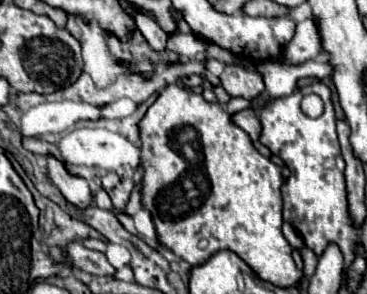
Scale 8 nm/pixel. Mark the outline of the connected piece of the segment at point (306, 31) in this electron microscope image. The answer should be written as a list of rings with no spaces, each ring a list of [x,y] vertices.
[[[312,19],[296,25],[296,35],[282,53],[282,63],[302,65],[320,53],[320,35],[316,35],[316,23]]]

